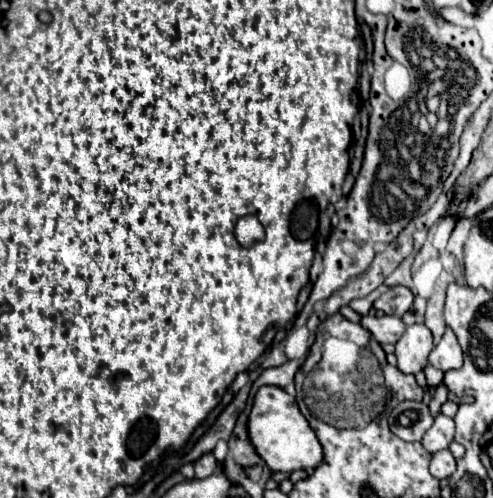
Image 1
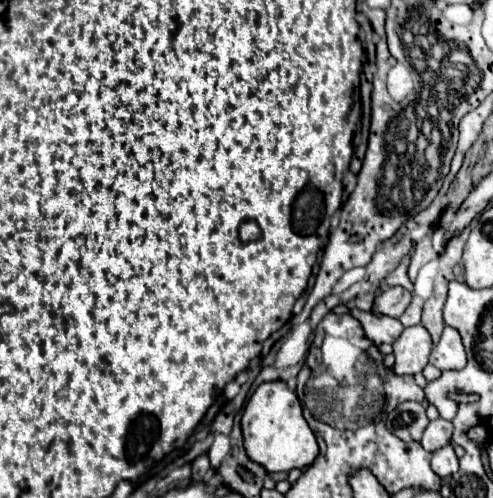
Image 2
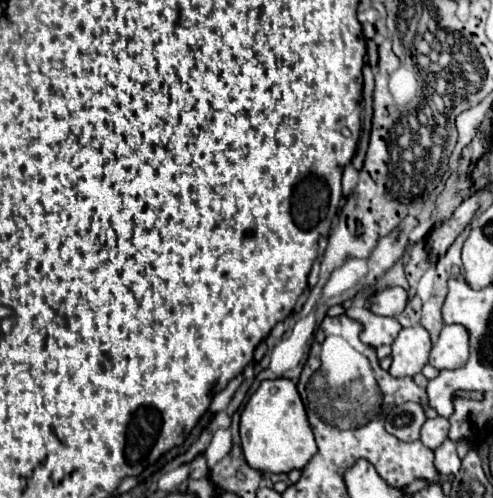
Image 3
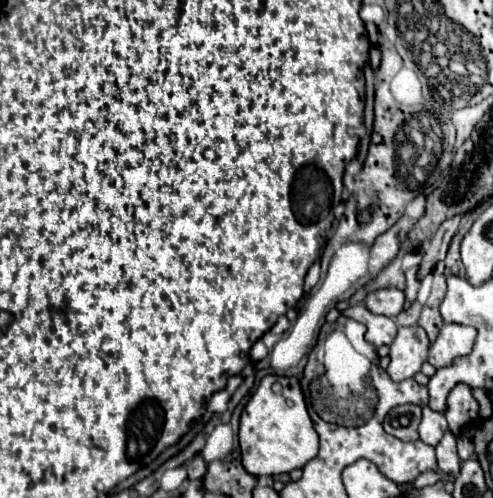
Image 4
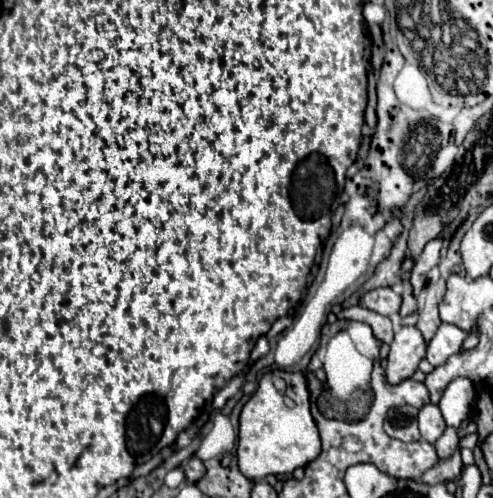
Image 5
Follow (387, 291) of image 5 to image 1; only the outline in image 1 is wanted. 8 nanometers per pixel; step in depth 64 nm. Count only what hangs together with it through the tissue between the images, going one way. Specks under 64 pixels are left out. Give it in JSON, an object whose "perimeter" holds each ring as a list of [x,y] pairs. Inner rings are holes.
{"perimeter":[[[394,286],[394,288],[388,288],[388,292],[384,292],[374,302],[374,308],[378,312],[384,312],[384,314],[390,314],[390,316],[402,316],[404,312],[410,310],[412,300],[414,300],[414,294],[408,288]]]}

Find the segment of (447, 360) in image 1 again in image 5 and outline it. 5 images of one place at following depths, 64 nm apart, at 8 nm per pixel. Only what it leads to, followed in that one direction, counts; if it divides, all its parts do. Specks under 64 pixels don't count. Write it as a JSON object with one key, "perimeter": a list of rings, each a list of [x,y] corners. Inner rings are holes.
{"perimeter":[[[442,324],[434,338],[428,342],[426,358],[432,366],[440,366],[446,362],[448,356],[458,354],[462,350],[462,342],[468,334],[454,324]]]}

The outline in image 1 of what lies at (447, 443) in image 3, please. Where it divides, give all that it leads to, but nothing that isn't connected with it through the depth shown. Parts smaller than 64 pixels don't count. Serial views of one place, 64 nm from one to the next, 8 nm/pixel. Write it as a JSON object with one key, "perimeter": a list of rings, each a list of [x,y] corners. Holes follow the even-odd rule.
{"perimeter":[[[446,448],[446,450],[440,450],[432,456],[432,462],[430,462],[430,472],[434,478],[442,480],[442,478],[448,478],[456,472],[456,458],[452,456],[452,452]]]}

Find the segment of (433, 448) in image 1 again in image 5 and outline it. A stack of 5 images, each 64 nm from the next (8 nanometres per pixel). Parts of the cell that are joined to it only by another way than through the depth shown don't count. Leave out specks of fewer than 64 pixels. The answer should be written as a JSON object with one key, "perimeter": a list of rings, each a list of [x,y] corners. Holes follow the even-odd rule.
{"perimeter":[[[426,404],[420,408],[418,414],[418,424],[420,424],[420,434],[424,440],[428,440],[430,444],[436,442],[440,438],[440,434],[446,428],[446,422],[440,414],[440,408],[436,404]]]}

